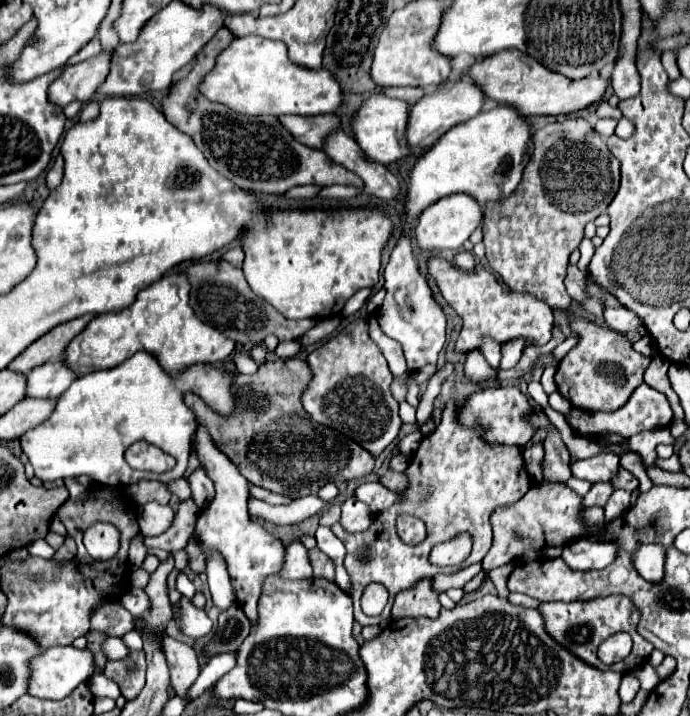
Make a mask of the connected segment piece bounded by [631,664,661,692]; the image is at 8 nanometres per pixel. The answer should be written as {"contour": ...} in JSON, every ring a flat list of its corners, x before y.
{"contour":[[643,664,643,666,639,666,637,670,633,670,631,674,635,674,635,676,639,678,641,688,643,688,643,690,647,690,647,692,651,692,651,690,661,682,661,678,657,676,657,672,653,670,653,666,651,666,651,664]]}

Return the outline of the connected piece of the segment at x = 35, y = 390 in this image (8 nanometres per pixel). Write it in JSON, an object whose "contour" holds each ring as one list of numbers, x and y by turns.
{"contour":[[65,358,47,362,27,374,27,396,57,400,75,378,79,376,67,366]]}

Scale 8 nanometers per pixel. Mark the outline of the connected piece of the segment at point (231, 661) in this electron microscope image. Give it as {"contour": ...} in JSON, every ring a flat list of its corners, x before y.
{"contour":[[227,652,227,654,217,654,209,660,209,664,201,670,197,682,191,686,191,696,189,700,199,698,207,688,211,688,221,676,225,676,233,666,237,664,237,652]]}

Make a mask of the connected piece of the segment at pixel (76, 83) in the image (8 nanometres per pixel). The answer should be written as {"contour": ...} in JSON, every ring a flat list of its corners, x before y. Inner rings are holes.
{"contour":[[101,50,101,54,89,60,67,66,65,72,49,88,49,100,59,106,67,106,73,100,89,102,109,74,111,56,113,52]]}

